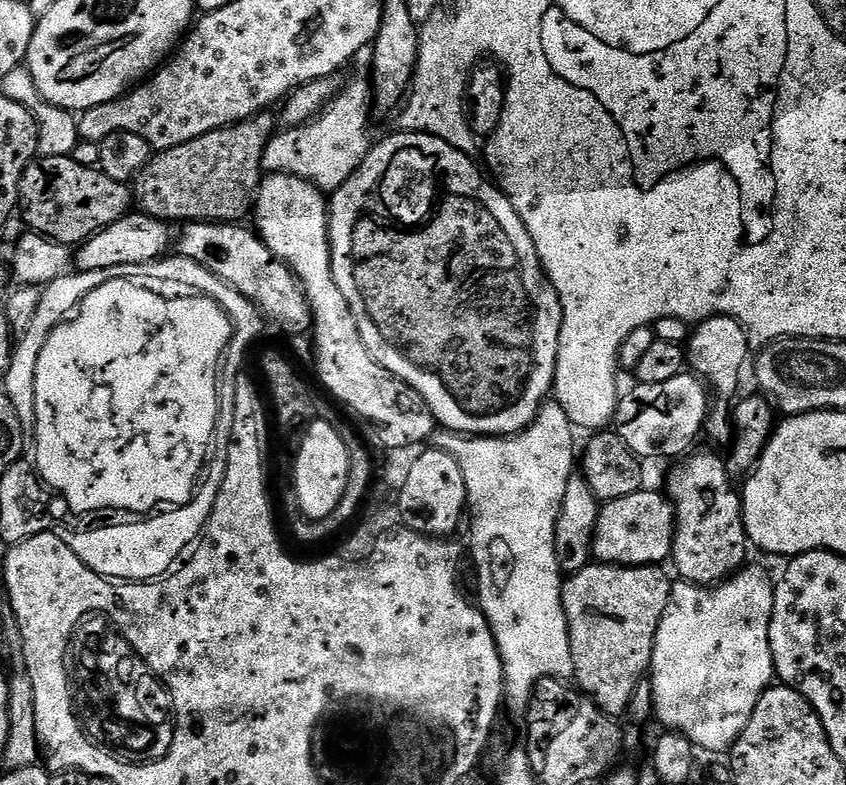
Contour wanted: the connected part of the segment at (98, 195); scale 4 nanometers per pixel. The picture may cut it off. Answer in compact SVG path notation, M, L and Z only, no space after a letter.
M40 156L28 164L22 174L20 183L19 211L24 211L27 227L39 236L47 236L59 244L79 246L96 232L101 232L110 222L118 222L134 204L134 192L128 184L114 182L114 178L106 178L99 167L87 168L74 162L71 156Z

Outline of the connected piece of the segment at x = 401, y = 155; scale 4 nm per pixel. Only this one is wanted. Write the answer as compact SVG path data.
M396 130L393 133L381 144L373 143L360 167L349 175L352 177L342 181L336 193L331 193L328 241L332 251L334 282L338 282L338 290L346 294L346 302L350 302L350 310L354 310L362 342L366 342L372 357L387 372L422 394L441 429L463 432L466 436L515 436L531 426L556 383L556 359L564 317L562 302L544 273L544 267L540 265L534 238L530 238L524 219L518 210L514 210L503 190L491 179L484 180L479 166L467 156L467 151L450 146L442 138L425 132Z

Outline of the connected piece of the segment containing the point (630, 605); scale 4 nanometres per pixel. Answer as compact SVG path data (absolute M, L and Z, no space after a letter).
M593 562L587 564L582 570L571 573L563 581L560 597L562 598L562 606L566 614L566 622L568 623L568 633L570 634L570 654L574 658L574 670L572 676L574 677L575 687L579 688L584 695L591 698L596 705L601 708L604 713L613 718L620 718L627 713L630 706L630 698L634 694L634 686L638 686L640 680L645 679L649 675L652 667L652 651L654 650L654 642L658 634L658 626L662 622L662 614L666 614L666 606L670 602L670 594L672 593L673 581L668 580L668 576L664 573L663 567L655 564L643 564L642 566L630 566L624 568L620 564L601 564Z

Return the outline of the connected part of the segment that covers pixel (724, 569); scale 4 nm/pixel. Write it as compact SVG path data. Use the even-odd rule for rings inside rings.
M695 452L685 455L668 476L666 496L676 511L676 537L670 560L676 563L681 581L715 586L745 567L750 541L744 525L742 496L737 485L732 485L735 483L728 475L725 457Z

